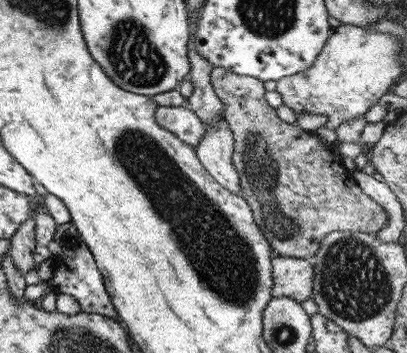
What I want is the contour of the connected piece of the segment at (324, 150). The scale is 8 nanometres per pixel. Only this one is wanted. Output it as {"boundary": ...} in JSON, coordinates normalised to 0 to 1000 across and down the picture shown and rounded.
{"boundary":[[[523,190],[516,204],[516,235],[548,297],[548,337],[570,377],[568,459],[590,513],[587,547],[612,581],[624,632],[663,694],[668,720],[732,734],[767,725],[799,666],[830,652],[924,663],[951,623],[946,598],[885,541],[857,467],[821,433],[816,411],[789,408],[767,377],[688,343],[678,309],[649,280],[644,232],[543,190]]]}

